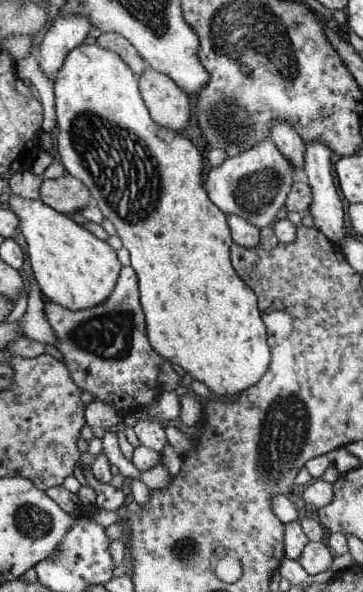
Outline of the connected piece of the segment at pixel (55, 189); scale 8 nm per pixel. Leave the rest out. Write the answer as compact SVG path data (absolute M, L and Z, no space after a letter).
M68 173L58 179L43 177L38 193L38 199L44 205L64 215L78 213L81 208L92 203L86 186Z

